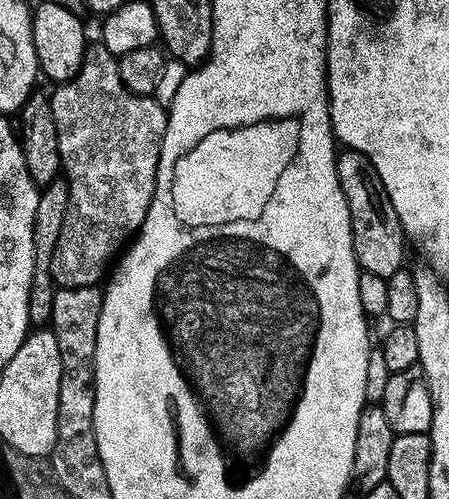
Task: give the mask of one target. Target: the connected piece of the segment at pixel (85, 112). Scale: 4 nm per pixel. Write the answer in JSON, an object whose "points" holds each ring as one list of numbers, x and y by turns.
{"points":[[101,44,88,45,77,76,58,83,54,89,49,97,53,120,57,123,57,148,63,165,61,174,67,179,69,188,69,212,65,216,65,228,61,228,61,236,57,236,51,278,56,287,68,290,102,283,108,273,107,261,111,257,114,259,143,227,155,195,161,144,167,131,167,110,154,96,140,96,125,88,118,57]]}

